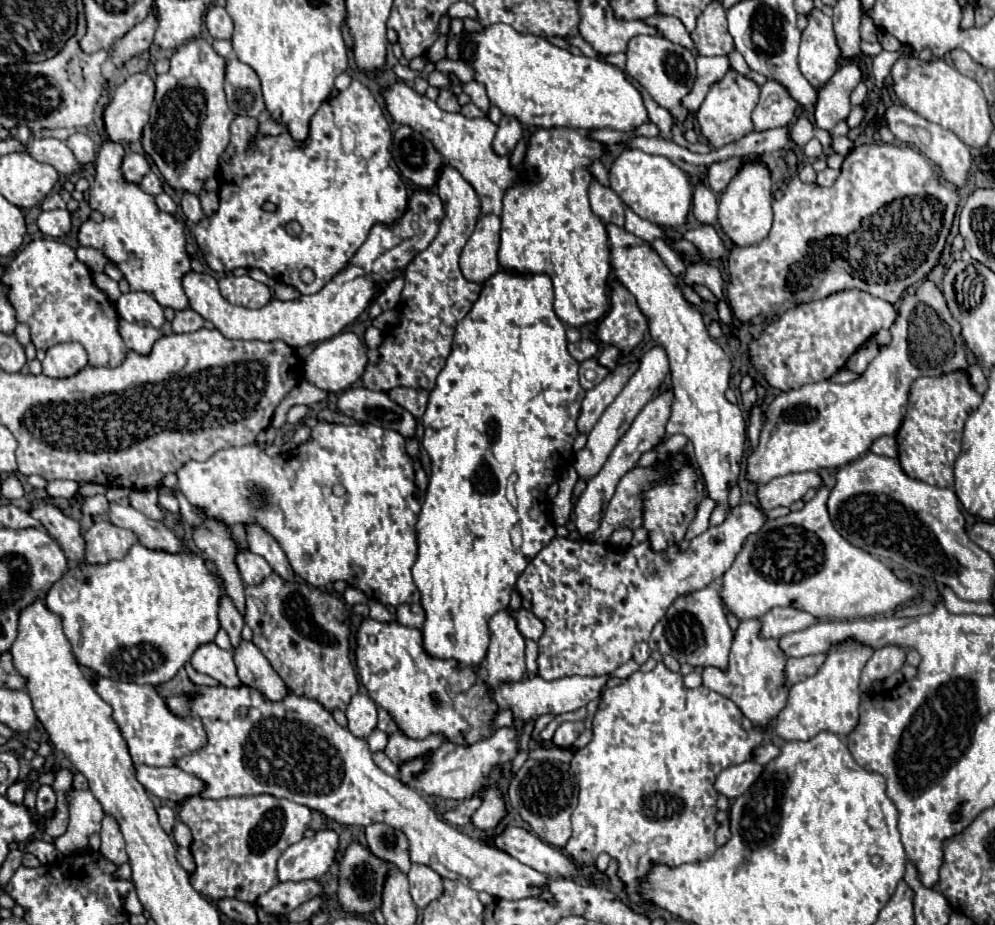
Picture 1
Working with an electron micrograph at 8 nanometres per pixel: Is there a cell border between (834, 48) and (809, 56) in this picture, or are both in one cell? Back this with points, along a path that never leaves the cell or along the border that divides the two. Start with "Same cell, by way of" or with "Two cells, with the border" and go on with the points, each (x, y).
Same cell, by way of (823, 54)

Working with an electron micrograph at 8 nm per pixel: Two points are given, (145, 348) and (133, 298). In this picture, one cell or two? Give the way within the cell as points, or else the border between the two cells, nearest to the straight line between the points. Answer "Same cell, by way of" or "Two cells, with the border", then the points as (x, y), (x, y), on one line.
Two cells, with the border (121, 318), (125, 319), (126, 321), (129, 321), (130, 323), (149, 325), (160, 330)

